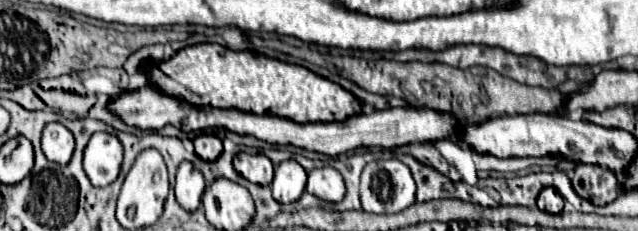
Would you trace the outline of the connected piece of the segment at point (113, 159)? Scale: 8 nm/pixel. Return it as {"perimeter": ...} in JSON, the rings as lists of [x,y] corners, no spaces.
{"perimeter":[[[97,132],[91,136],[85,148],[83,168],[93,186],[109,186],[111,182],[115,182],[121,170],[121,162],[123,146],[115,138],[115,134]]]}

